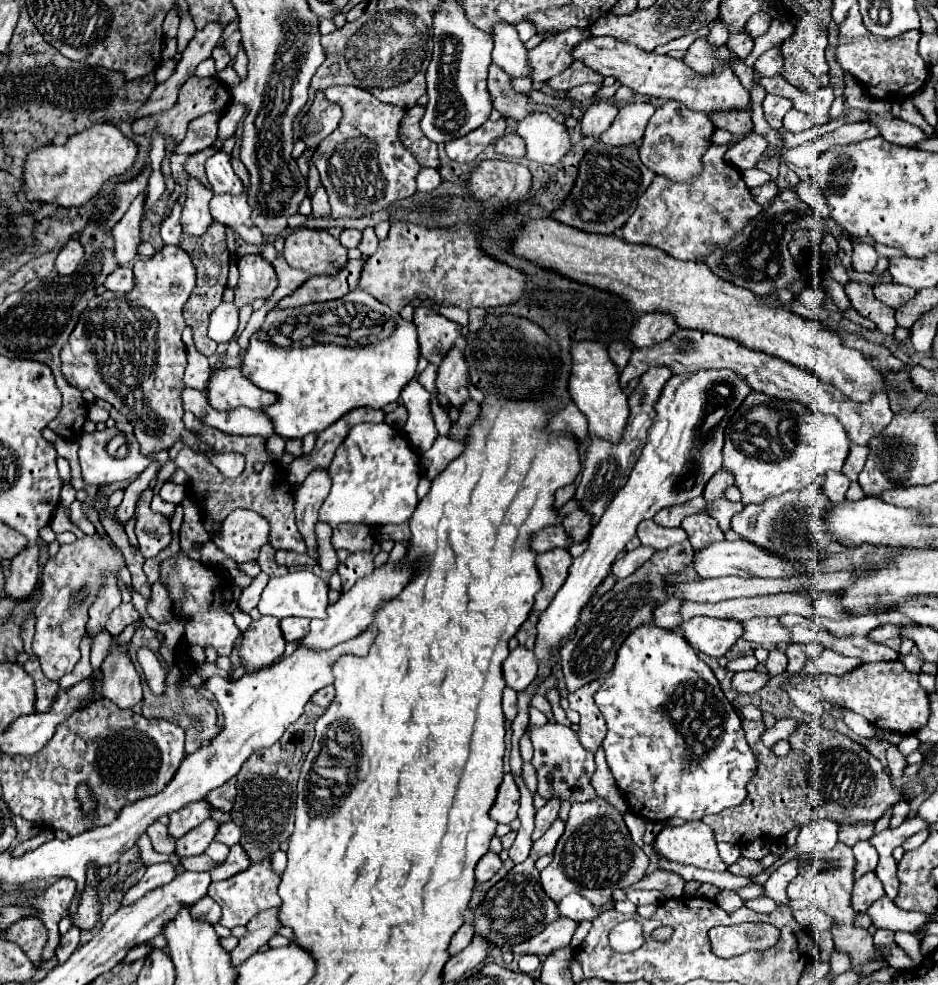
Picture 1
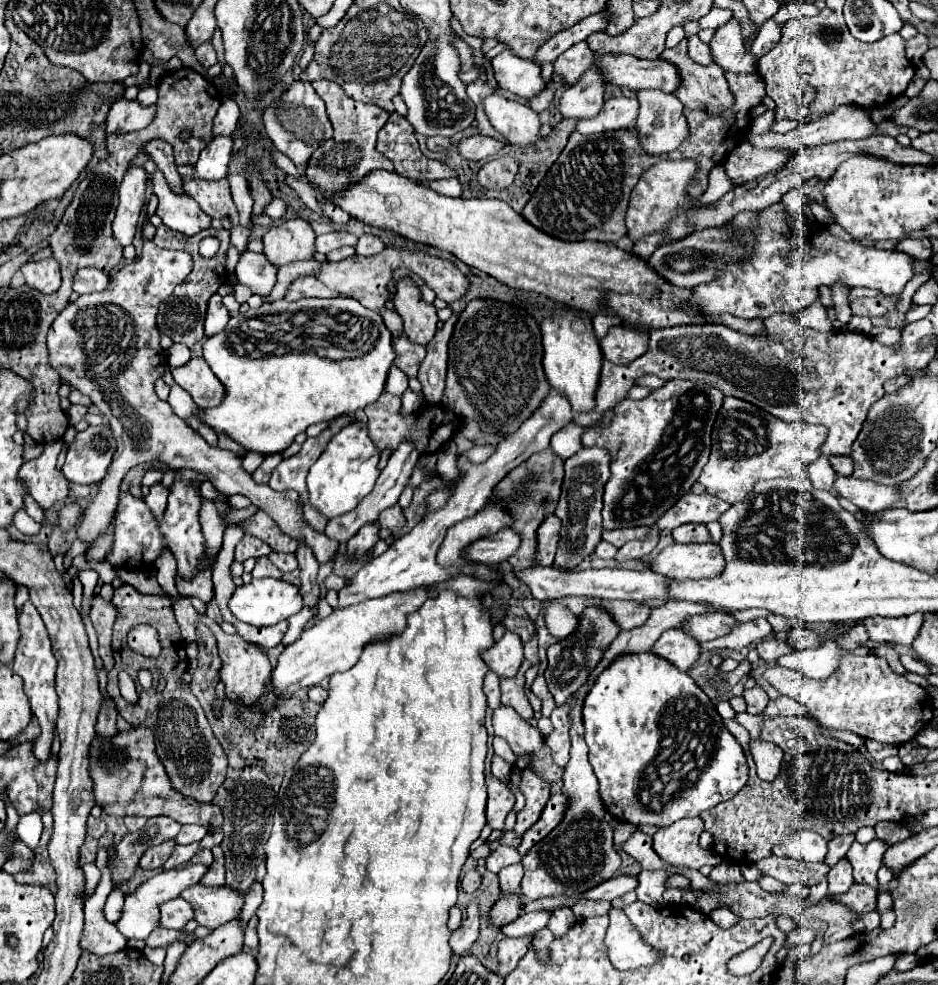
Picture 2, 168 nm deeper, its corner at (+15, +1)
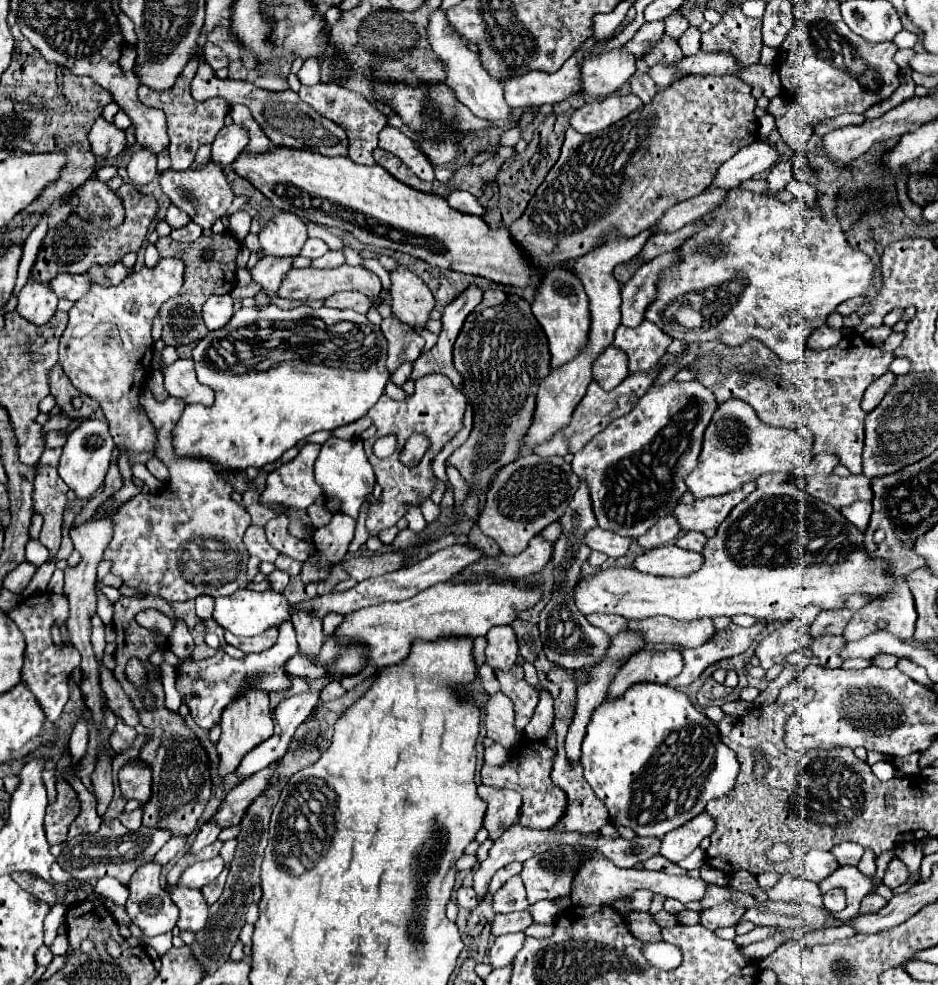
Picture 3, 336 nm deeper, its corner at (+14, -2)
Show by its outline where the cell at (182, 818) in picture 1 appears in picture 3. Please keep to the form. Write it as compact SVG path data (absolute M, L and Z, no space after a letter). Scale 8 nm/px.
M102 820L98 832L94 834L80 834L76 838L66 840L60 856L56 862L72 874L78 880L92 880L92 878L102 878L102 876L114 876L118 878L124 886L130 882L130 876L136 872L146 862L154 860L154 854L170 840L170 832L158 830L158 828L140 828L138 832L126 830L118 820L112 820L108 826L108 820Z

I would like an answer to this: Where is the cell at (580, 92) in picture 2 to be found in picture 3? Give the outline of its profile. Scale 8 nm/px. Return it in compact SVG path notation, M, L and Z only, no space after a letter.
M624 46L604 50L582 62L582 92L608 96L636 72L636 58Z

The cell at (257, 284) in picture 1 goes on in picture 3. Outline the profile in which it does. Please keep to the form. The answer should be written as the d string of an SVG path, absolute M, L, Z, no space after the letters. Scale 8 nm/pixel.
M264 256L258 260L258 264L250 270L252 280L264 286L270 292L276 292L286 276L286 272L292 268L294 260L274 260L274 256Z

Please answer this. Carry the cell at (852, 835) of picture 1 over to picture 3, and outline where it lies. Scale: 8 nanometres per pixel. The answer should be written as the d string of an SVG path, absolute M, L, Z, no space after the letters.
M846 842L846 844L834 846L830 852L836 856L836 860L838 860L840 864L856 866L856 864L860 862L862 854L864 854L864 848L862 848L860 844L850 844L850 842Z

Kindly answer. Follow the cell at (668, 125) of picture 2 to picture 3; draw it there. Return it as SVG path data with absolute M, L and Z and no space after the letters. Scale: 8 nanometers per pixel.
M638 70L638 72L630 78L630 84L632 84L632 92L634 92L642 102L650 102L652 96L658 92L654 80L652 80L644 70Z

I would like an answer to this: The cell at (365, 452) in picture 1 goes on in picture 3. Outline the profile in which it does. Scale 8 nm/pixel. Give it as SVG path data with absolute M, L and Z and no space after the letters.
M336 436L328 438L322 444L320 456L316 458L314 476L324 490L324 496L338 496L342 500L342 512L352 516L352 518L358 518L358 512L360 512L360 506L364 504L364 498L372 492L372 488L376 484L374 470L364 454L362 440L358 440L358 438L354 438L354 440L342 440Z

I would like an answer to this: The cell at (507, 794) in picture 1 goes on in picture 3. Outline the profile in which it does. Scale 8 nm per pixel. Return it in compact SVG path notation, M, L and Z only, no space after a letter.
M484 784L478 786L478 796L488 804L484 814L484 828L488 830L490 840L496 840L518 820L522 798L514 790L502 790Z

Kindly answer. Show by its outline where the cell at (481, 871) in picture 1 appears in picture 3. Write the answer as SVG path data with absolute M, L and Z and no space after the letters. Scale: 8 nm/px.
M460 888L458 890L458 896L456 896L458 904L466 910L472 910L476 904L478 904L478 896L474 892L474 888Z

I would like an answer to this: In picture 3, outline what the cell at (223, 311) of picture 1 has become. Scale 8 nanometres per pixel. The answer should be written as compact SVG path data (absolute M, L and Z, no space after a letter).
M228 294L210 296L206 300L206 304L202 306L202 318L204 318L208 330L218 330L230 322L230 318L234 314L232 304L234 304L234 300Z

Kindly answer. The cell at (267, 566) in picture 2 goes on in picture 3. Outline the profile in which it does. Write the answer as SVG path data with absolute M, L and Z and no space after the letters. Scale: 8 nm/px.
M274 570L274 572L268 576L268 580L272 580L272 590L274 590L274 592L282 592L282 590L288 586L290 576L288 576L286 572L282 572L282 570Z

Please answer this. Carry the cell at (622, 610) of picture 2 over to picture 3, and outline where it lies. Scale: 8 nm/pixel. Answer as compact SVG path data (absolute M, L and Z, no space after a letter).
M588 614L586 620L590 624L594 624L596 628L602 628L610 636L624 632L624 628L626 628L626 620L622 616L614 616L614 614Z

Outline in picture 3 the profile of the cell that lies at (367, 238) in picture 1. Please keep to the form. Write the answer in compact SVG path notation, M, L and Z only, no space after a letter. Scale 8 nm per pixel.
M326 252L324 256L312 260L310 266L314 268L336 268L336 266L342 266L346 260L344 260L344 254L342 252Z

